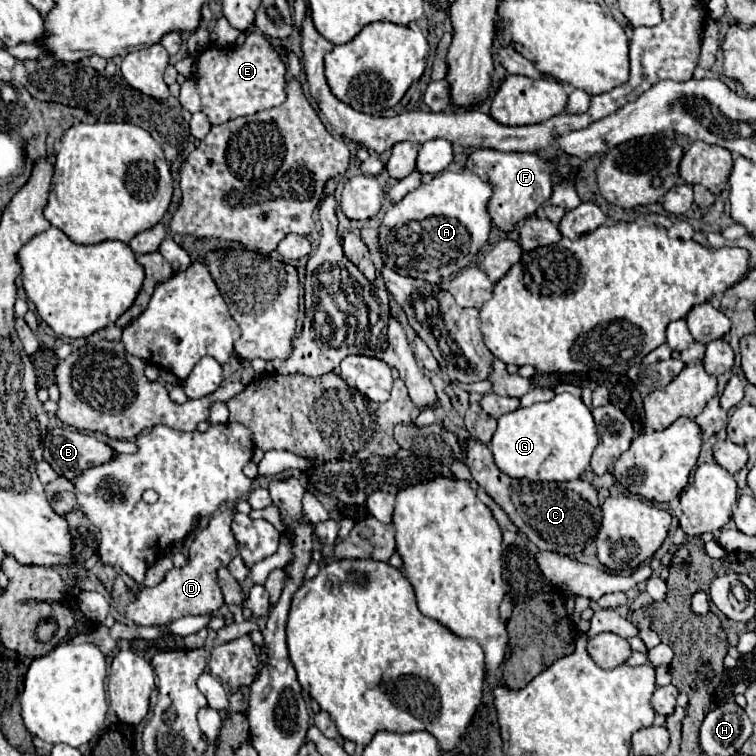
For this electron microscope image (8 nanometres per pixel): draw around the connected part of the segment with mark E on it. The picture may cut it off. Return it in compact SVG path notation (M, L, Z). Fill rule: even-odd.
M260 32L246 34L242 46L210 46L198 56L198 70L194 74L202 98L202 112L210 118L210 124L218 126L238 116L276 108L286 98L286 72L284 54Z

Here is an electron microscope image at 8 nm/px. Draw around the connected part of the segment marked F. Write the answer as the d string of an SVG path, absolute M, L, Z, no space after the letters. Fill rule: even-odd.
M476 148L468 156L466 166L482 180L492 184L494 194L488 202L488 214L492 224L502 232L510 232L518 222L532 216L552 196L552 168L534 152L500 152L492 148Z

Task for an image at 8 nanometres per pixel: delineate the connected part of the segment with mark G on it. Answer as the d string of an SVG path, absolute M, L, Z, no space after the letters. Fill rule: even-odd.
M558 394L550 402L532 404L500 416L498 430L490 440L496 466L510 478L526 478L530 482L562 482L580 478L580 474L590 466L590 456L596 446L596 422L588 406L572 394Z

